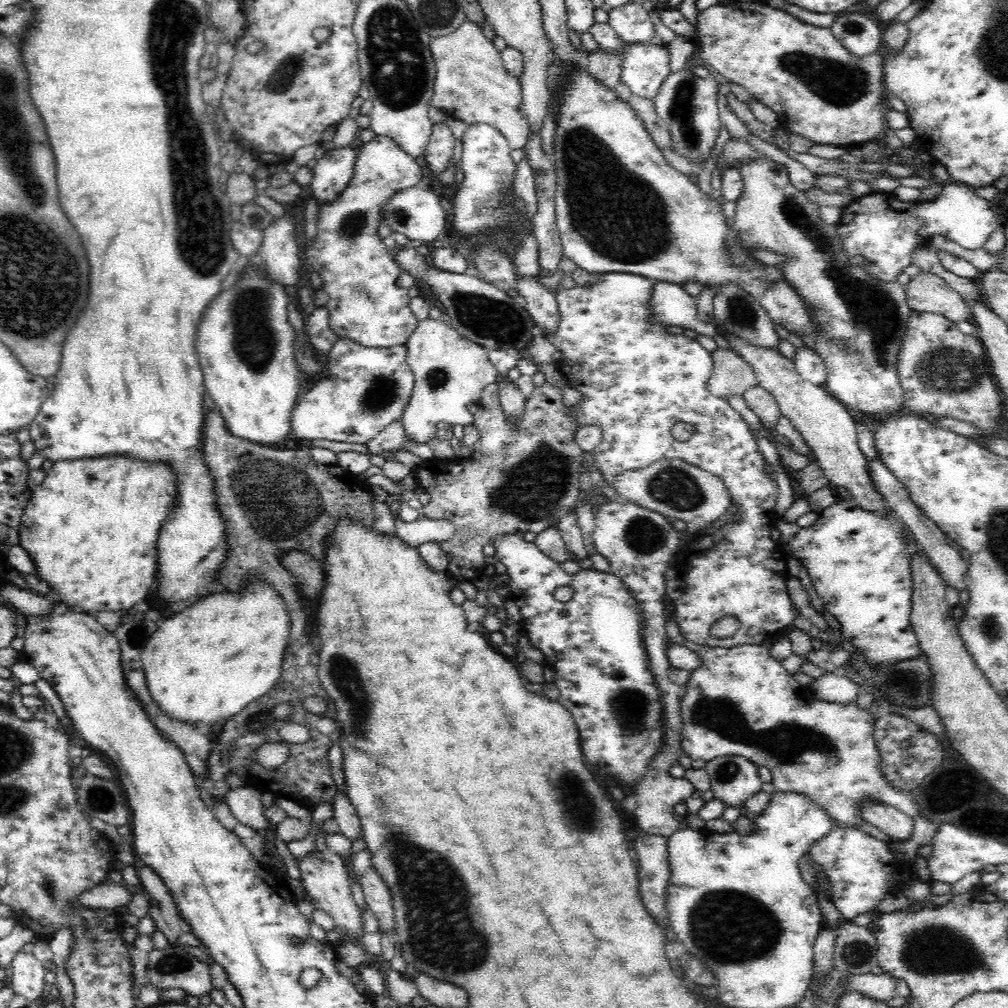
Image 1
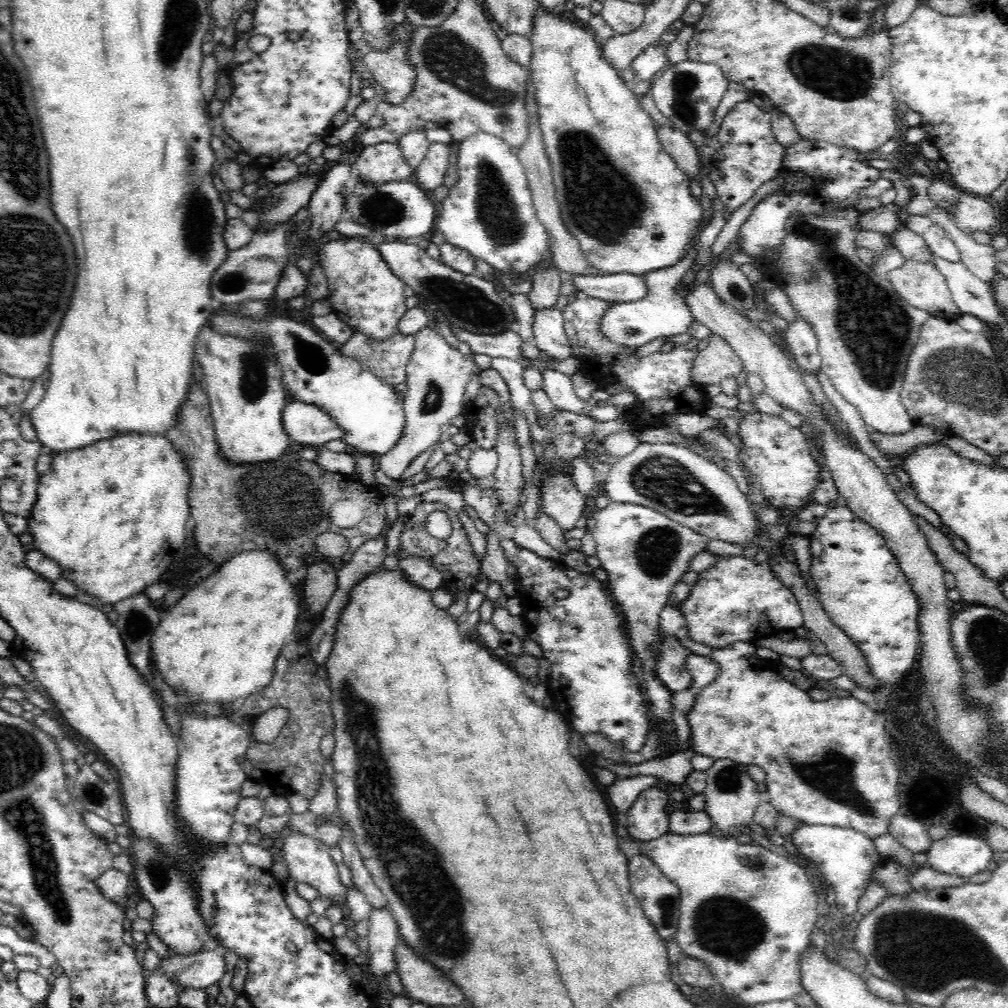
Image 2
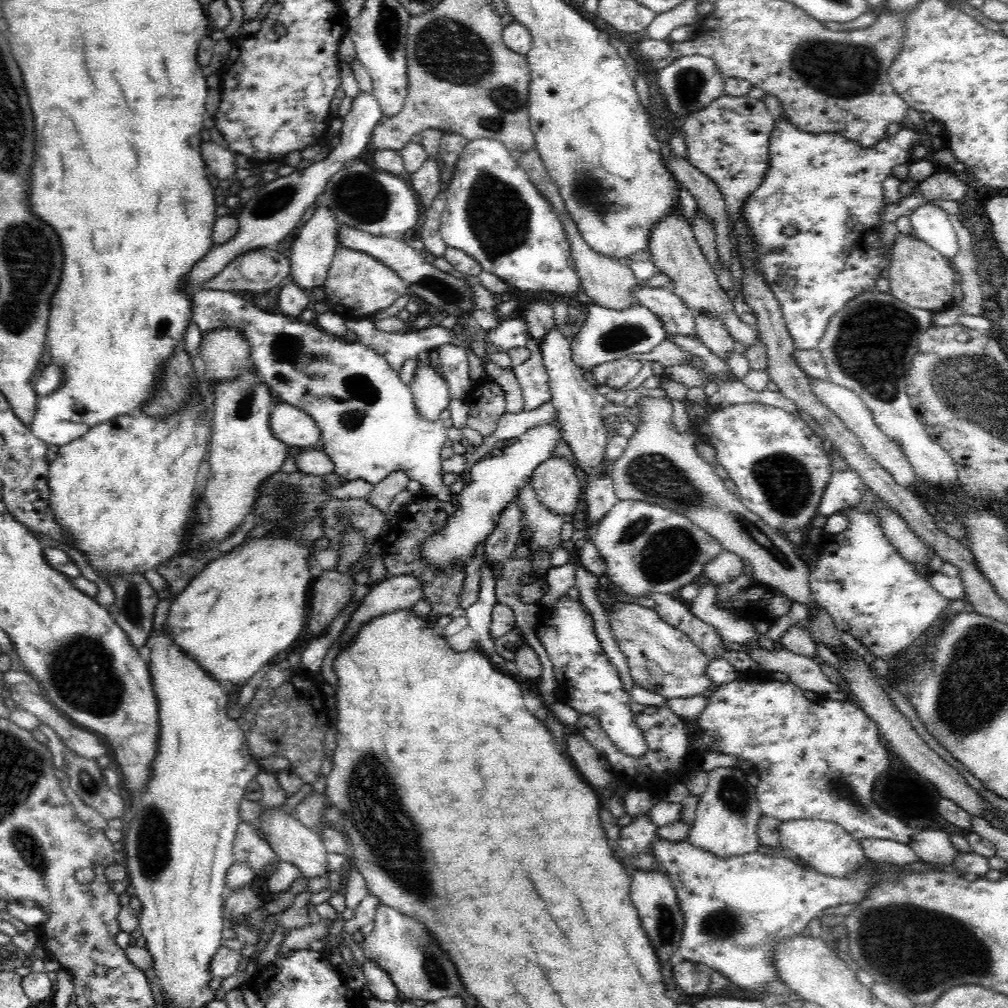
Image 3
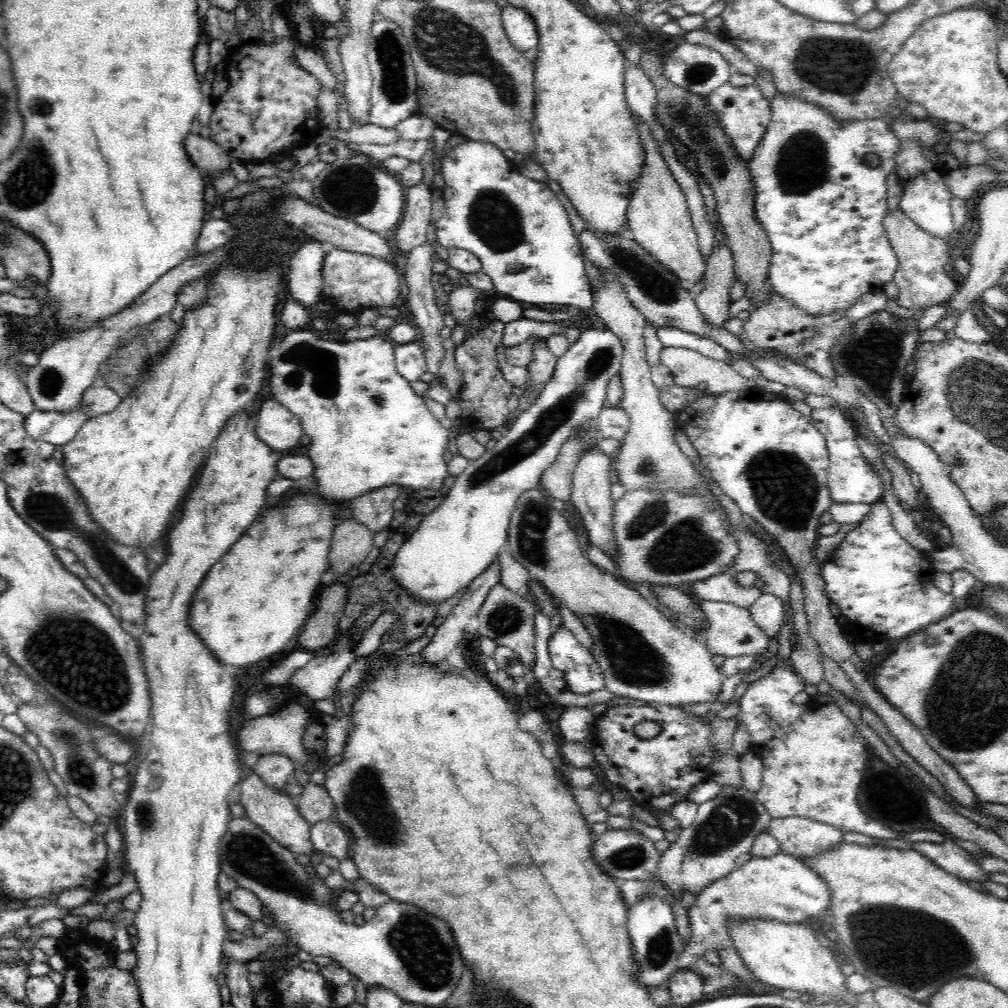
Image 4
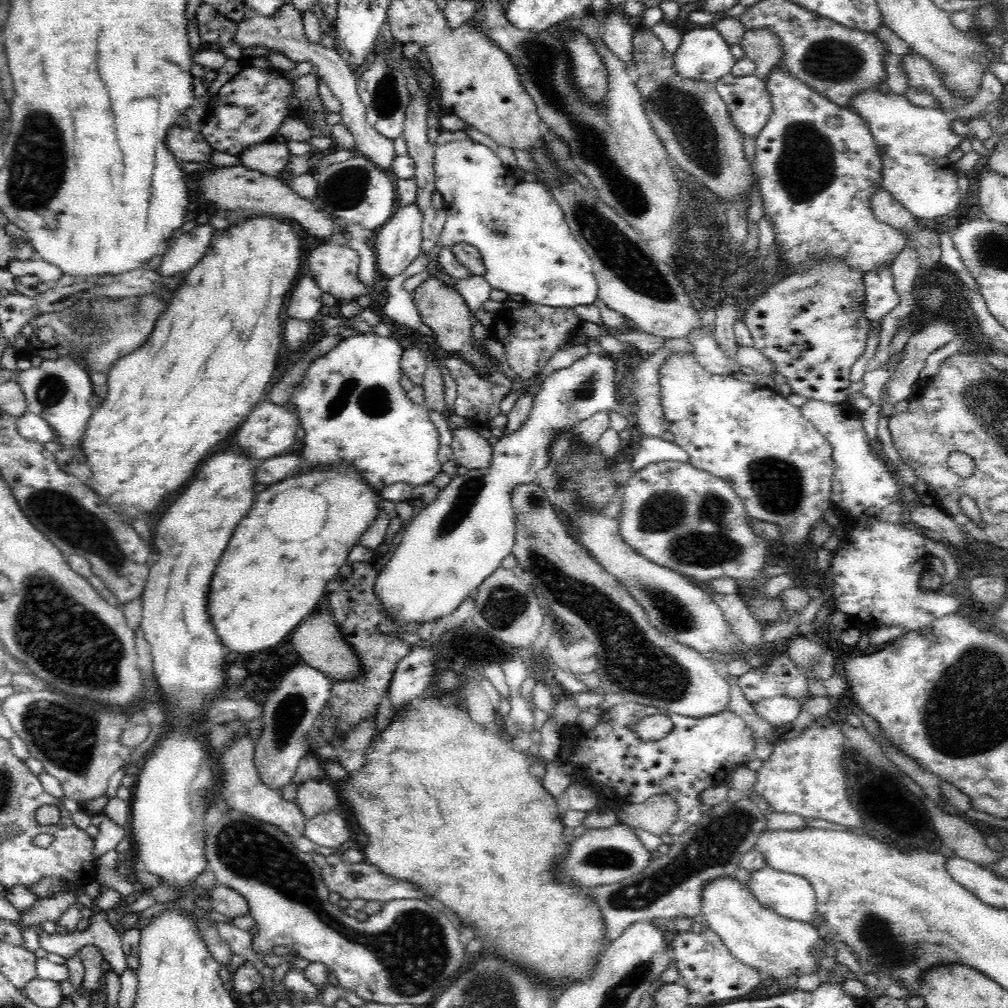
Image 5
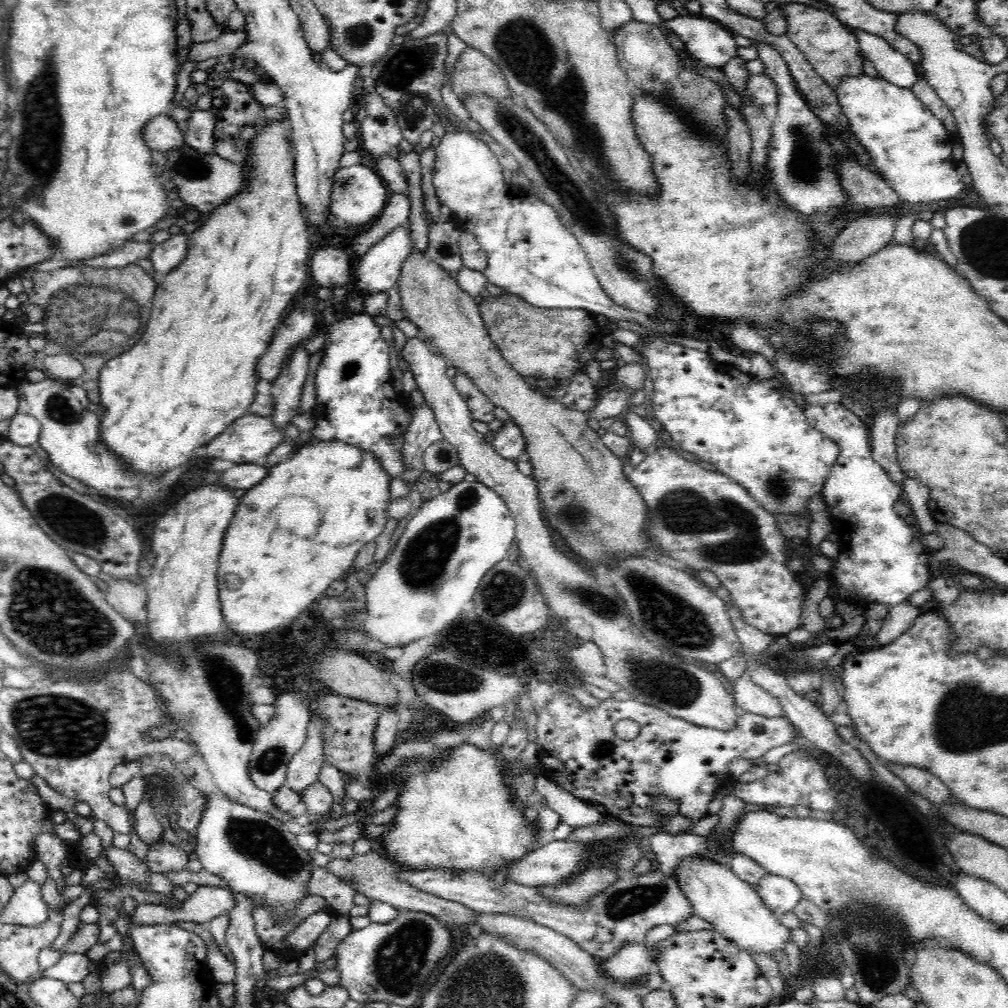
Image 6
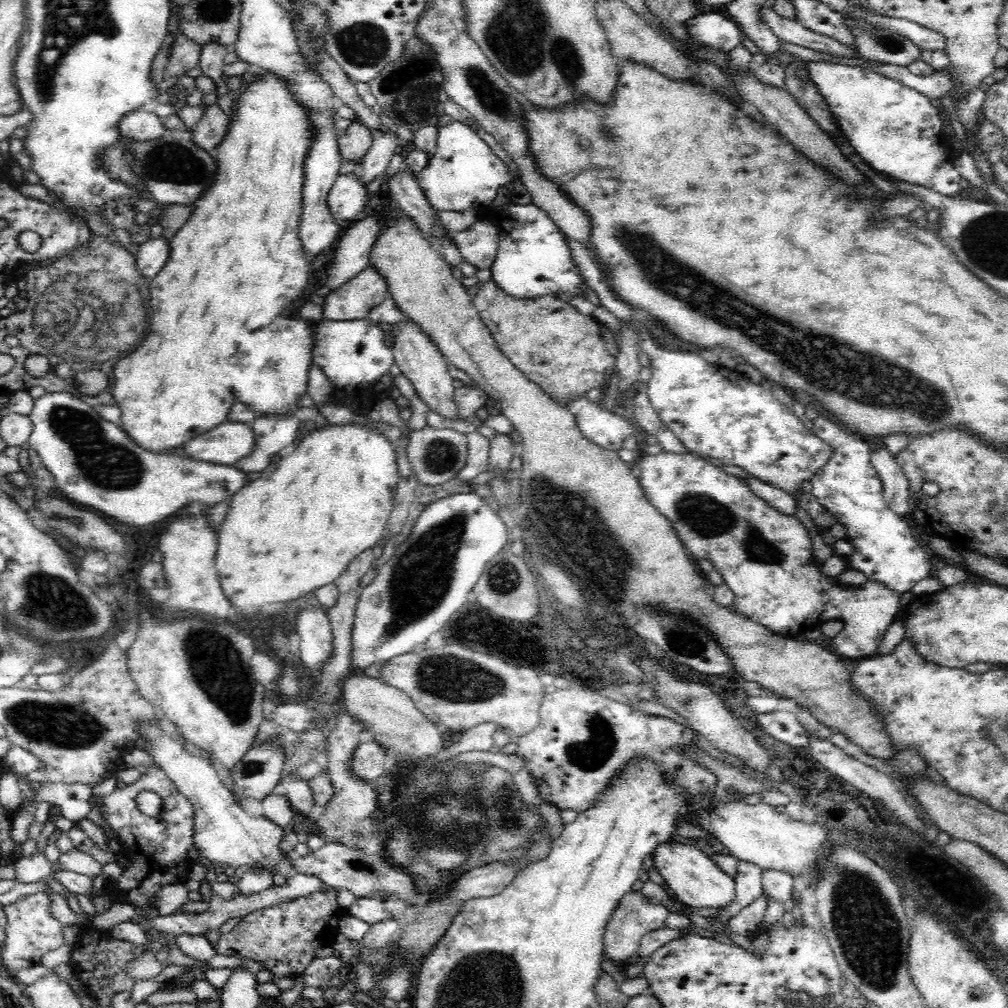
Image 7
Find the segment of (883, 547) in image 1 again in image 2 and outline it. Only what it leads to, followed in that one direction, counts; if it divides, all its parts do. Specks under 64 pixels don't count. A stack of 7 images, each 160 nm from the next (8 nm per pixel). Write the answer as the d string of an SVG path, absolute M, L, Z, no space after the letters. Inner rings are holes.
M834 506L816 521L815 531L808 535L811 550L810 576L819 592L819 601L832 622L862 651L869 666L869 672L881 686L893 685L904 672L916 664L916 650L921 646L917 616L919 607L914 592L901 571L900 565L886 544L886 539L863 521L850 507Z

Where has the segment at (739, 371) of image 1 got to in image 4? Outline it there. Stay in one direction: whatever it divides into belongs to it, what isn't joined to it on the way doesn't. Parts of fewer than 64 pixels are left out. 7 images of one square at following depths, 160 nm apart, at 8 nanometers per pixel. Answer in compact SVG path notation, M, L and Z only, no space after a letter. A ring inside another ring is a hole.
M728 245L714 246L707 261L705 288L695 296L698 310L705 322L716 328L724 328L729 317L730 292L735 283L733 253Z

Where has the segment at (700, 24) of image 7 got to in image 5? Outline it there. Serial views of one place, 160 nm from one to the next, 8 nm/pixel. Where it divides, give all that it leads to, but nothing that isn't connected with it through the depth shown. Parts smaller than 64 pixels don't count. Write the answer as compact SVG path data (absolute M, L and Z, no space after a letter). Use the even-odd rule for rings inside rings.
M714 25L691 29L673 54L674 70L682 78L715 83L730 73L736 62L729 45Z

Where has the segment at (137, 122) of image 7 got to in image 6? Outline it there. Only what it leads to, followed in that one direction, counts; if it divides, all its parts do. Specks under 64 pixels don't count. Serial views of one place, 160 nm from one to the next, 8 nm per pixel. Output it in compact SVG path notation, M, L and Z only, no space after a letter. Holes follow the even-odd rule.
M167 113L148 120L142 132L144 142L148 144L148 147L163 153L182 148L185 144L184 136L184 131Z

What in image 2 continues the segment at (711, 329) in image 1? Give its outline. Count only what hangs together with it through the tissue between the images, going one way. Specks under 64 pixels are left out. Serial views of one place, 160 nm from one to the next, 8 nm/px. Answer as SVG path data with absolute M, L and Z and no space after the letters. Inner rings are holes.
M704 227L699 229L699 234L695 235L695 244L688 250L687 256L679 261L679 264L660 270L650 270L649 274L643 276L646 287L648 287L648 294L642 300L614 304L612 308L604 312L604 318L600 324L600 333L604 337L608 337L610 341L621 344L621 346L639 348L647 342L652 342L655 338L668 338L688 330L688 326L695 320L690 308L686 307L685 298L682 298L679 293L682 289L682 278L688 274L688 269L697 258L696 245L700 241L700 232L703 230Z

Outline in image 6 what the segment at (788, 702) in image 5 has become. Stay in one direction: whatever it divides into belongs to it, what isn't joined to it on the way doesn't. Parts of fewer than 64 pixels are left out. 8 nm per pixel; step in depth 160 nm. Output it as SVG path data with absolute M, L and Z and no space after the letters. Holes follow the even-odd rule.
M747 669L734 682L734 690L735 704L739 712L750 712L760 716L768 716L768 718L785 717L778 698L754 684Z

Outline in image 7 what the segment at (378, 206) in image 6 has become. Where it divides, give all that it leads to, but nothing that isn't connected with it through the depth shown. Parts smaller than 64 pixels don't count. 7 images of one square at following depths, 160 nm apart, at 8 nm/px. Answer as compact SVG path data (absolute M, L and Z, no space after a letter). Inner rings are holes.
M339 174L328 194L328 207L334 221L350 225L356 216L362 213L368 204L368 190L360 181L360 177L349 174Z

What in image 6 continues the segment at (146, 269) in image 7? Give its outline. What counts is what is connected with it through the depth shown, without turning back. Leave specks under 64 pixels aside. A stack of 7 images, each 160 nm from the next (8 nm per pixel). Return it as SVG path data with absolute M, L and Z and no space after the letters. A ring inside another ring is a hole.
M173 232L171 238L156 244L150 255L155 273L153 279L160 285L166 279L166 276L185 260L189 252L188 234Z

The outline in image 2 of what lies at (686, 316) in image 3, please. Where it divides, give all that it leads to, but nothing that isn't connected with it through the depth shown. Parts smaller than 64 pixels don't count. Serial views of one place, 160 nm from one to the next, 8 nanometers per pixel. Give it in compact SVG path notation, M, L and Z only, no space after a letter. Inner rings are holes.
M628 272L600 276L574 274L572 278L577 291L586 292L594 298L614 301L614 304L642 300L648 294L643 276Z

